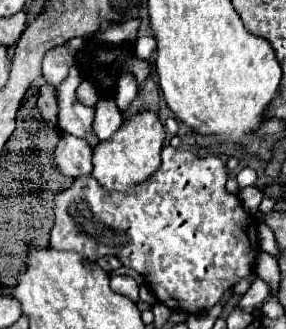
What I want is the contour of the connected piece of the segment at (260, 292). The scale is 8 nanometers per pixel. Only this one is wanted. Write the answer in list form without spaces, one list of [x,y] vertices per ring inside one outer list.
[[[255,279],[255,281],[251,283],[249,291],[241,297],[239,307],[243,307],[243,309],[255,309],[257,305],[263,305],[263,301],[265,301],[267,295],[269,295],[267,283],[261,281],[261,279]]]

